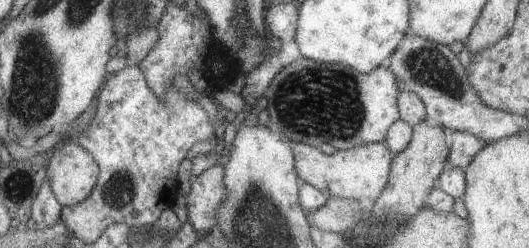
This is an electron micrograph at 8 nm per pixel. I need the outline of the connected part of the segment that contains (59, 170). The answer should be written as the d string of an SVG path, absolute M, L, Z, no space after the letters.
M73 140L61 142L53 150L49 164L49 182L65 208L77 206L93 196L101 176L101 166L91 152Z

